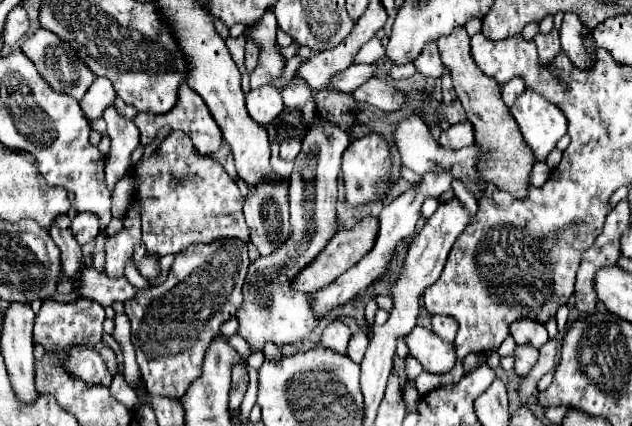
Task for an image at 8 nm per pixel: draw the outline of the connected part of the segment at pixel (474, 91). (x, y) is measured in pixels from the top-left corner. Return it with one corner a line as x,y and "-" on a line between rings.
465,28
453,30
449,36
443,36
437,40
441,60
445,66
451,68
453,74
453,86
457,92
457,98
461,100
467,120
475,128
475,144
483,154
479,154
479,182
493,182
501,190
511,190
513,196
523,198
529,188
529,172
535,164
535,156
531,154
531,148
523,142
523,136
511,118
509,108
501,100
501,88
493,78
487,78
473,62
471,48
469,48
469,34

